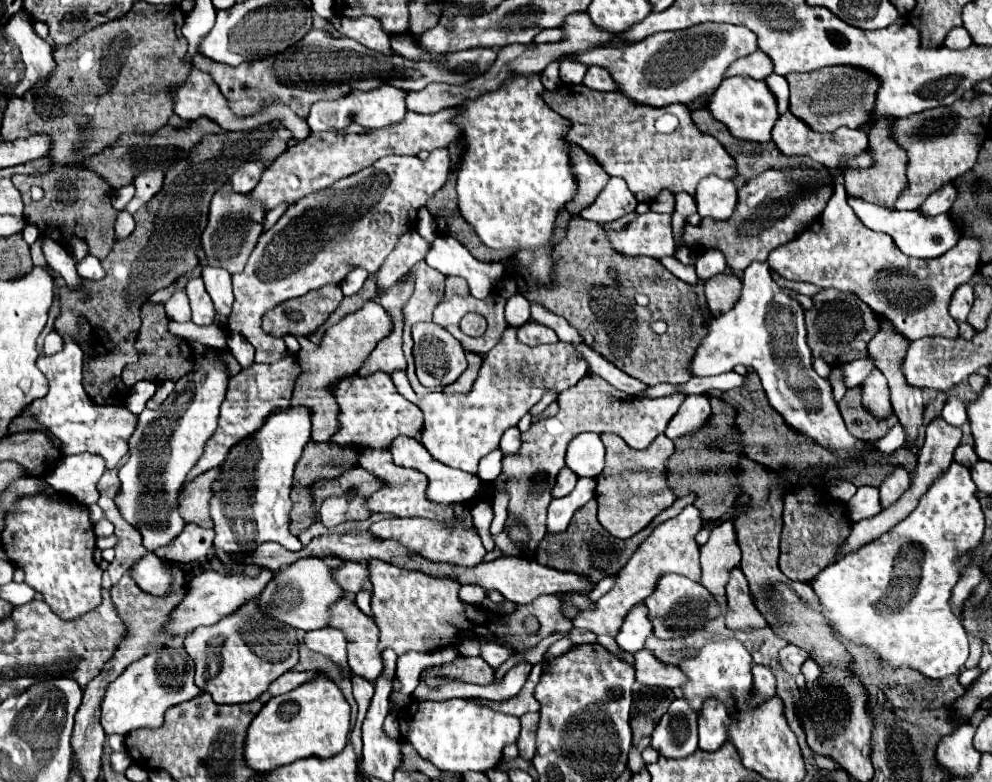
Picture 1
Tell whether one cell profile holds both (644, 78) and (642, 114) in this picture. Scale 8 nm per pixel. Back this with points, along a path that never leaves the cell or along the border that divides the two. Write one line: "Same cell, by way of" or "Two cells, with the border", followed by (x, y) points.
Two cells, with the border (618, 91), (636, 103), (649, 105), (653, 108), (667, 107), (676, 103), (685, 104)

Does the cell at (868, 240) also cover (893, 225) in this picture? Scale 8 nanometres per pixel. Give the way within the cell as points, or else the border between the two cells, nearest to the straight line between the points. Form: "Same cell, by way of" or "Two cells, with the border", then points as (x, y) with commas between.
Two cells, with the border (847, 196), (848, 205), (856, 212), (856, 217), (866, 227), (890, 235), (898, 249), (908, 257), (918, 259), (939, 257), (952, 249), (961, 235)

